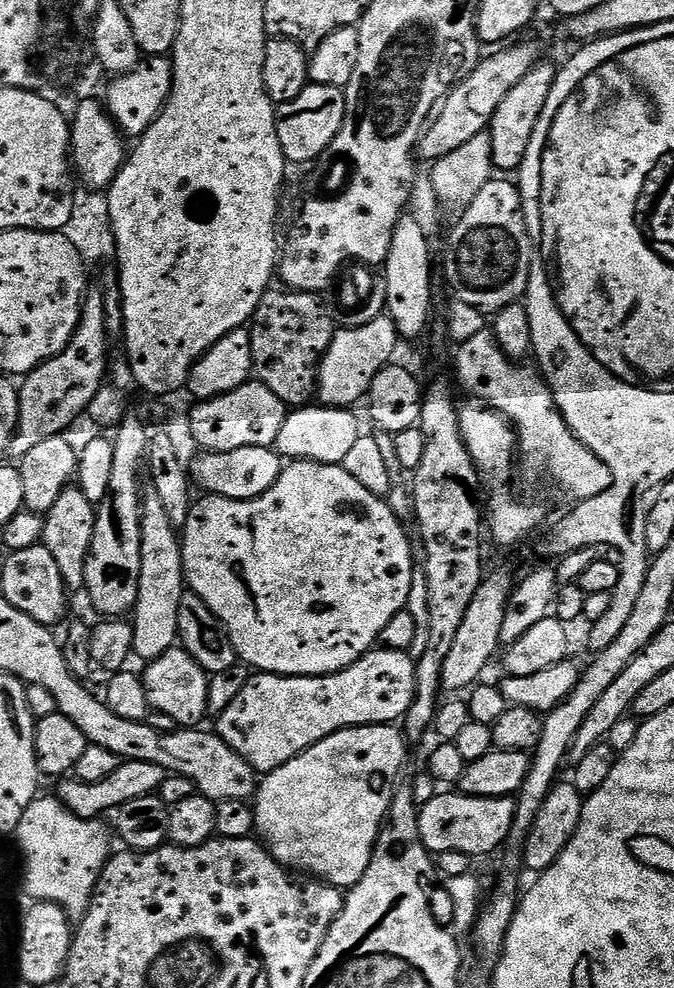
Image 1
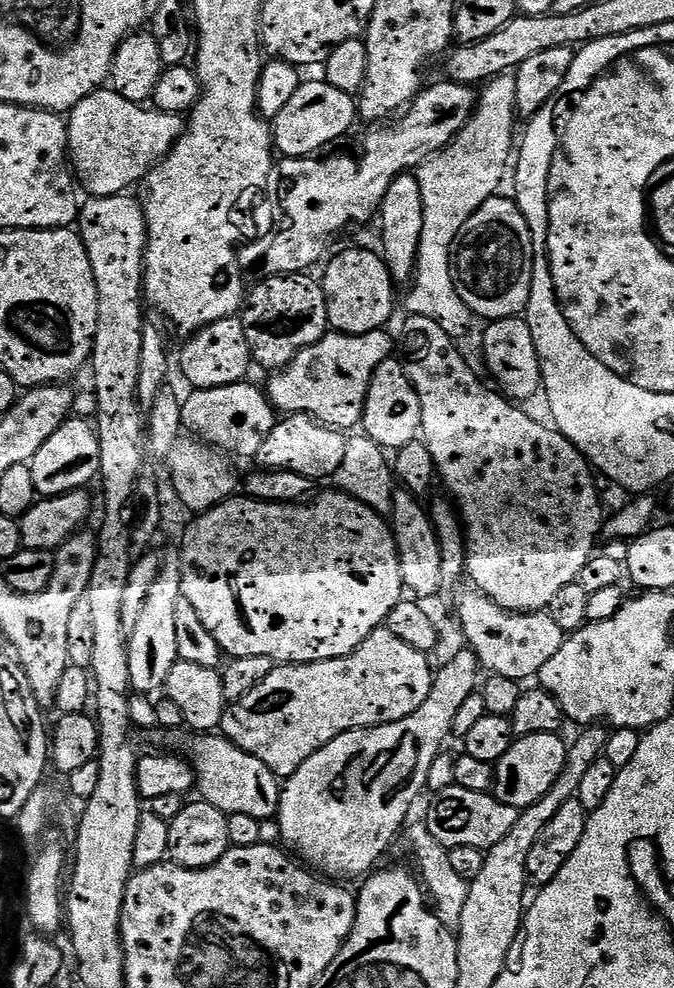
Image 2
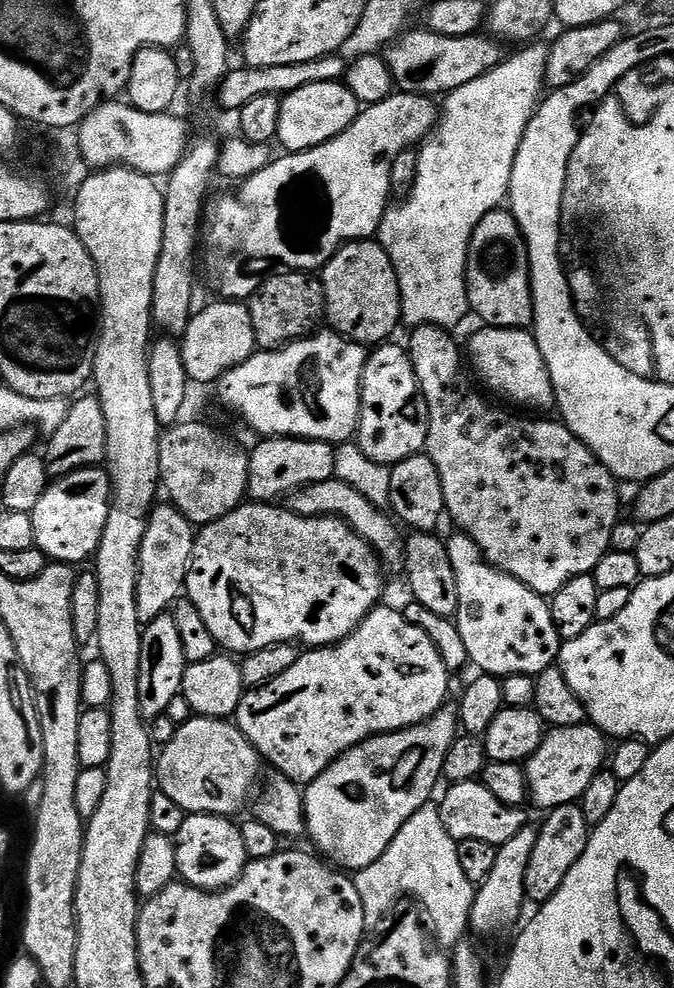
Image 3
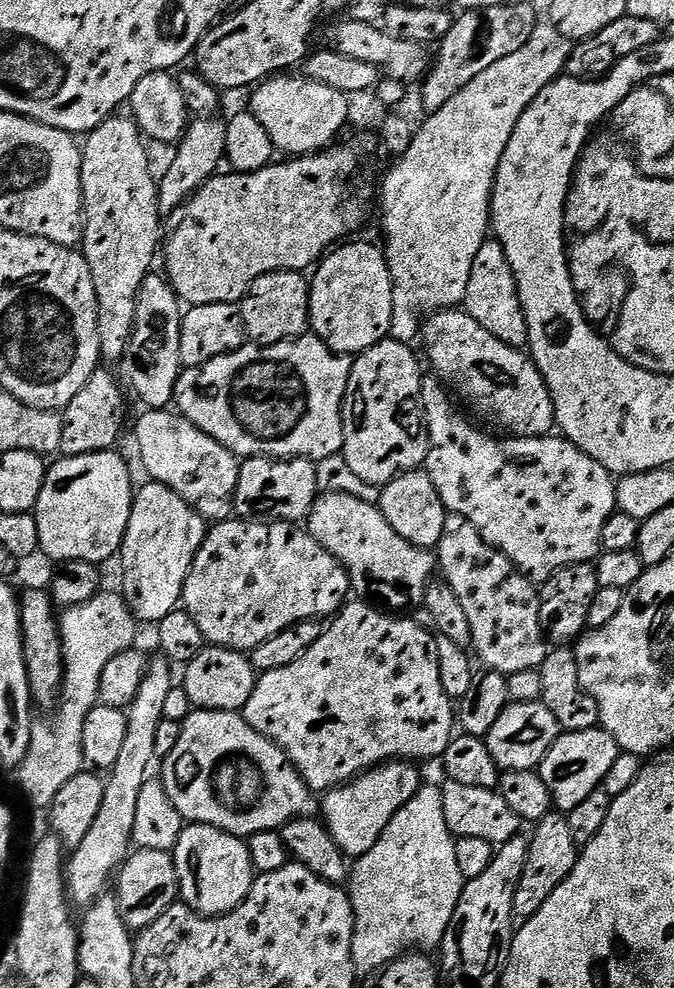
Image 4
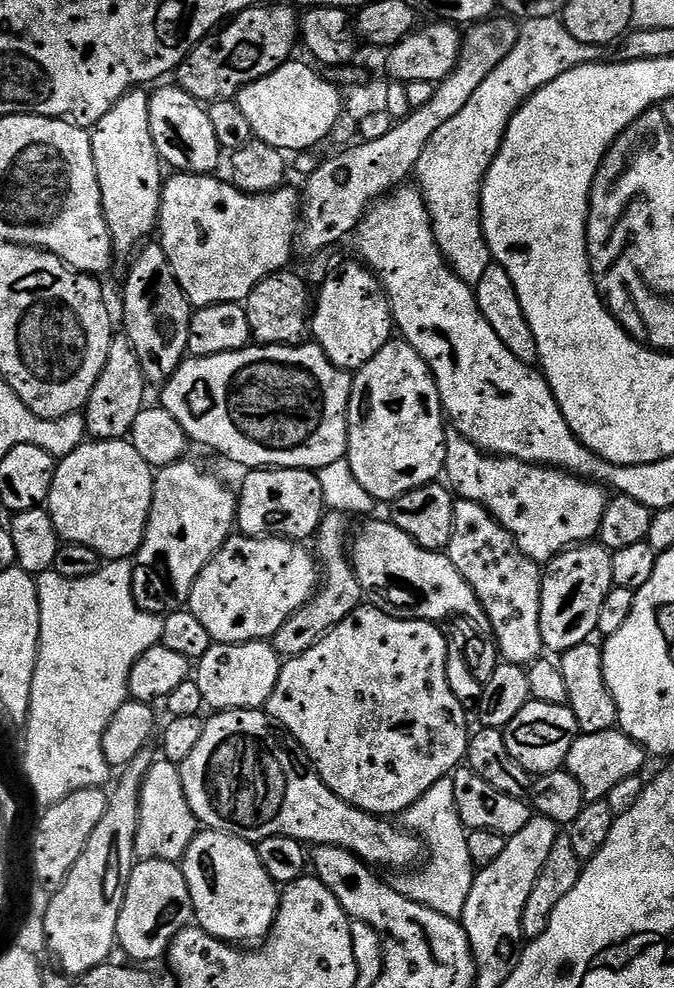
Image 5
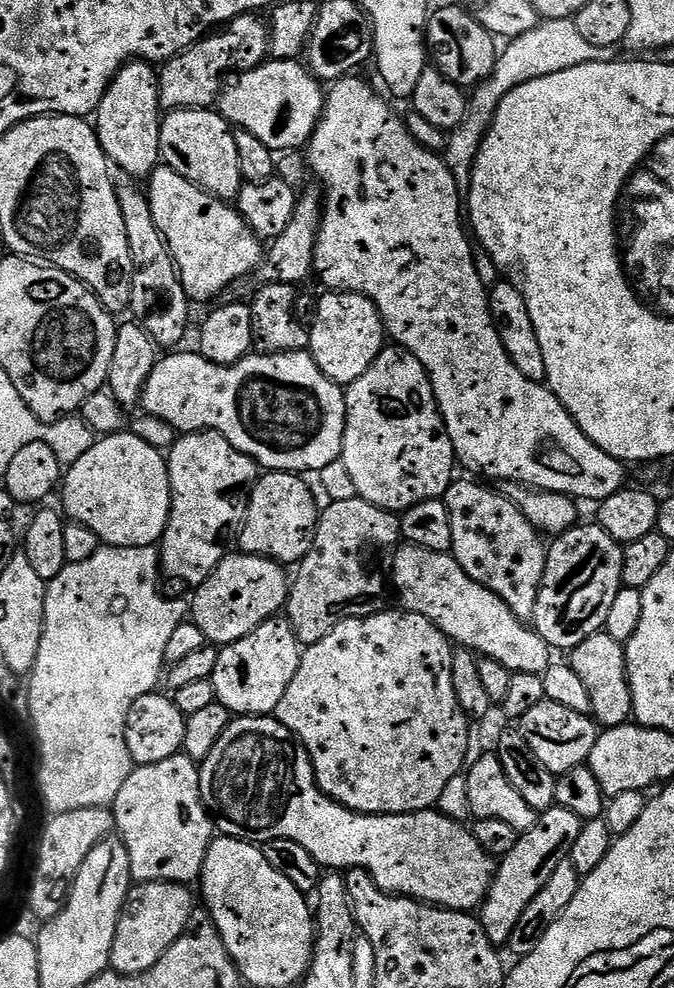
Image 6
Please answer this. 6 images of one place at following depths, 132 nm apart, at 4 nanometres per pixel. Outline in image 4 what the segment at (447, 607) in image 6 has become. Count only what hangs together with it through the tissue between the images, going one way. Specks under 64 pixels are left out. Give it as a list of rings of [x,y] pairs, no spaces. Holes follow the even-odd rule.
[[[325,491],[316,497],[312,511],[308,514],[306,531],[315,543],[317,540],[333,556],[333,561],[341,560],[344,563],[344,568],[360,595],[357,597],[363,603],[392,614],[411,613],[425,603],[428,589],[434,580],[432,571],[435,573],[438,568],[437,561],[431,551],[414,546],[398,535],[394,526],[386,522],[379,507],[373,501],[371,504],[369,500],[363,496],[352,496],[350,493]]]

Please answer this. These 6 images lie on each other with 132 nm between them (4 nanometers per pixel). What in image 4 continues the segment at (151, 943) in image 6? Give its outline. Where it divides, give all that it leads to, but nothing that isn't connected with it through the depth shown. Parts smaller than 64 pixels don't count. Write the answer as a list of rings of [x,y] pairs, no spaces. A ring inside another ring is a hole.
[[[160,848],[133,851],[120,866],[114,880],[114,892],[116,903],[120,905],[120,913],[129,930],[150,926],[164,911],[177,903],[180,896],[180,879],[175,855],[171,851],[163,852]]]

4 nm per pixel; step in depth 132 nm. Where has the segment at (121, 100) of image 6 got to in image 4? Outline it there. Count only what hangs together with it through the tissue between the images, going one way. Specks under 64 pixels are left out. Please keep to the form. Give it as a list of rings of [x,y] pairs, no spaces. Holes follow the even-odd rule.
[[[113,114],[87,133],[82,144],[84,191],[84,239],[82,251],[94,278],[96,305],[100,311],[100,356],[125,359],[136,321],[136,299],[142,282],[153,271],[156,247],[161,247],[160,189],[148,165],[145,137],[136,121]]]

